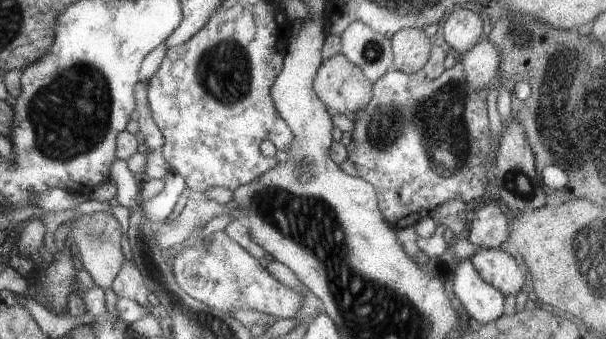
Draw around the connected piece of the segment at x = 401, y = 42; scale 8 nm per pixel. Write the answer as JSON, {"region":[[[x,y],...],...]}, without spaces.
{"region":[[[403,27],[390,41],[394,52],[393,70],[407,74],[422,70],[433,45],[422,29]]]}

